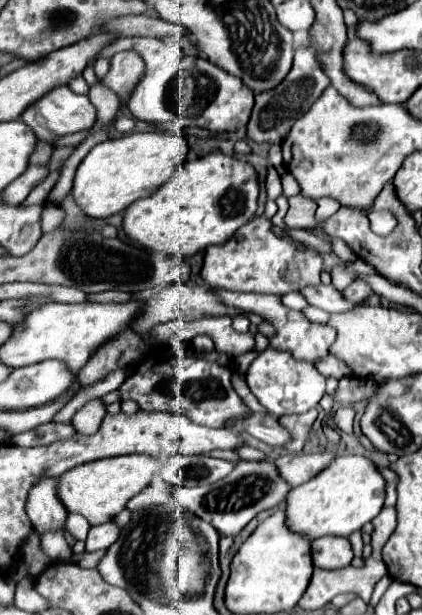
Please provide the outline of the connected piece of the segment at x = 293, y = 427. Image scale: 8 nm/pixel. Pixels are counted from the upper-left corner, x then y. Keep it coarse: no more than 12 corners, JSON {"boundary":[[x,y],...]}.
{"boundary":[[317,409],[303,415],[279,417],[291,433],[285,445],[289,453],[299,453],[309,441]]}

